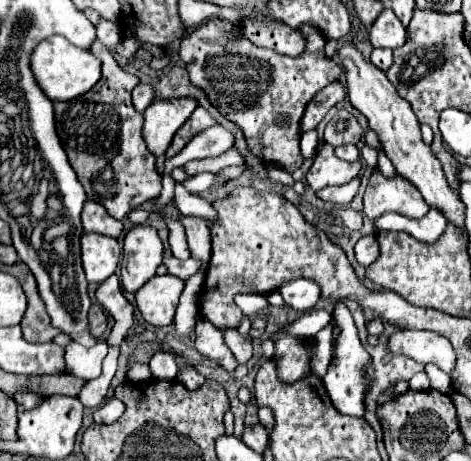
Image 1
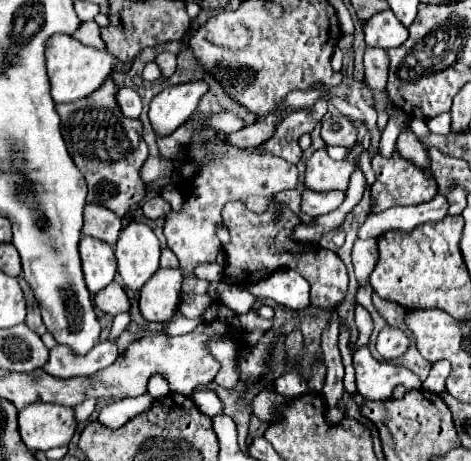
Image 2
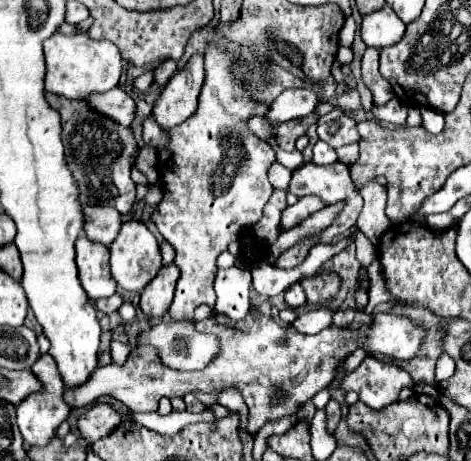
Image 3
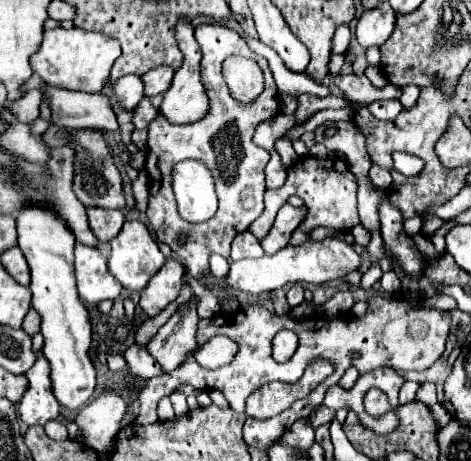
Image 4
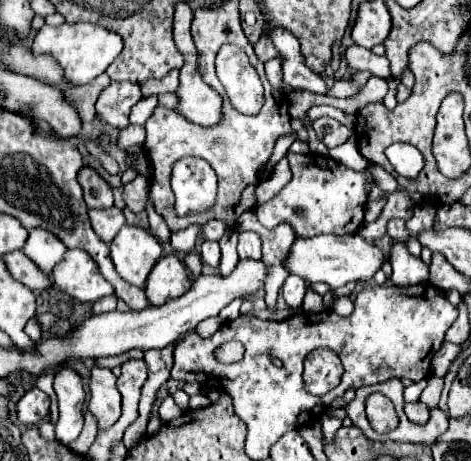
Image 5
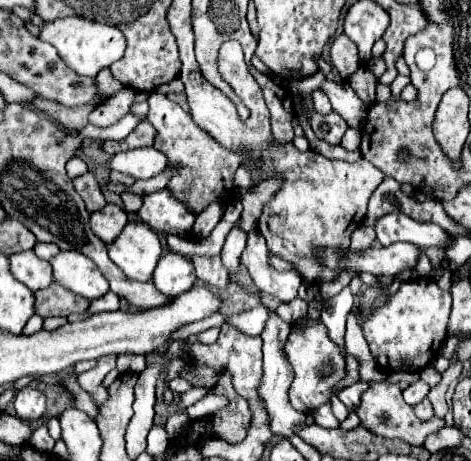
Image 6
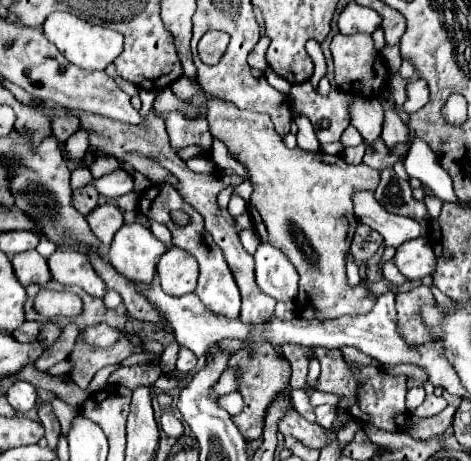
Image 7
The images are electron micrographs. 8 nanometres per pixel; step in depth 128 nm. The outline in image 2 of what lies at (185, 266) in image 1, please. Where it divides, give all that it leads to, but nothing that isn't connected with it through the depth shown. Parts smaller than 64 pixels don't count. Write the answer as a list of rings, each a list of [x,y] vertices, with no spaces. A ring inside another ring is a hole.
[[[208,262],[208,264],[198,264],[194,268],[194,274],[202,280],[208,280],[208,282],[214,282],[214,280],[220,280],[222,278],[222,266],[218,262]]]

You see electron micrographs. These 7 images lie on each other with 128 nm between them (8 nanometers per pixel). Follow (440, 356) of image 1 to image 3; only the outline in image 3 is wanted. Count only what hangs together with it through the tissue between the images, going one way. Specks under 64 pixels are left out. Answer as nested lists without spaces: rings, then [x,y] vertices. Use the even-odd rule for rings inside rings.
[[[218,314],[208,320],[196,322],[196,330],[216,336],[220,342],[220,352],[204,370],[184,372],[172,370],[168,366],[164,368],[156,348],[140,346],[130,352],[128,362],[124,366],[110,364],[96,368],[84,384],[76,388],[66,388],[62,396],[64,402],[68,406],[90,406],[100,396],[112,396],[134,412],[152,412],[158,408],[158,400],[162,396],[182,398],[188,392],[220,392],[234,386],[240,390],[244,402],[250,408],[248,432],[256,434],[264,422],[278,416],[294,414],[318,390],[326,388],[334,378],[336,364],[344,356],[352,354],[358,346],[362,346],[366,354],[380,352],[388,358],[408,360],[418,352],[424,338],[422,328],[414,326],[408,318],[392,314],[374,316],[372,324],[362,330],[348,332],[346,328],[330,326],[314,336],[300,334],[292,326],[282,328],[272,318],[252,318],[250,314],[246,316],[246,320],[240,322],[228,320],[228,316]],[[278,394],[282,396],[276,398]]]

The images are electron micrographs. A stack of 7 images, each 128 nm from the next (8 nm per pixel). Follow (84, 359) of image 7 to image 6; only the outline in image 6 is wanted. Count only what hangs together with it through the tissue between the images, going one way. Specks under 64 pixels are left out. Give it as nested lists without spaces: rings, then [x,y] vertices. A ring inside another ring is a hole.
[[[102,356],[96,368],[78,376],[80,388],[94,398],[96,406],[102,406],[108,400],[108,388],[104,386],[104,378],[112,368],[116,368],[116,356]]]

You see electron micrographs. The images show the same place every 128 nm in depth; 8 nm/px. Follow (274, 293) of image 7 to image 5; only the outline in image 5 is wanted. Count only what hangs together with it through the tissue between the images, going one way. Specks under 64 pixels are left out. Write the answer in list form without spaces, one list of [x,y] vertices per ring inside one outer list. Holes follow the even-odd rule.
[[[238,232],[239,260],[260,260],[262,243],[256,232]],[[290,276],[284,282],[282,292],[284,292],[284,300],[288,302],[290,308],[300,308],[302,300],[304,300],[304,294],[306,294],[306,282],[300,280],[298,276]]]

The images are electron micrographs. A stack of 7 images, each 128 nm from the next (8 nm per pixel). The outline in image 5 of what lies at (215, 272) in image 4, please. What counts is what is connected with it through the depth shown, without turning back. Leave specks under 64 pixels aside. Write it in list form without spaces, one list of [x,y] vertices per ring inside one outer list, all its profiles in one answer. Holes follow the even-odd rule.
[[[204,242],[202,244],[202,262],[212,266],[212,268],[218,268],[218,264],[220,264],[220,246],[218,246],[218,242]]]

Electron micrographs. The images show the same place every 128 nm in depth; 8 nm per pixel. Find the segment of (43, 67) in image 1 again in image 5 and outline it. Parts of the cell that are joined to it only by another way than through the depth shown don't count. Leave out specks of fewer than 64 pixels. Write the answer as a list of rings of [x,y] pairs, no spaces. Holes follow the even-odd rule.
[[[62,24],[58,28],[54,26],[44,26],[32,44],[34,54],[50,54],[64,70],[64,78],[72,86],[84,86],[90,84],[98,74],[102,74],[112,60],[122,52],[122,38],[102,26],[94,24]]]

